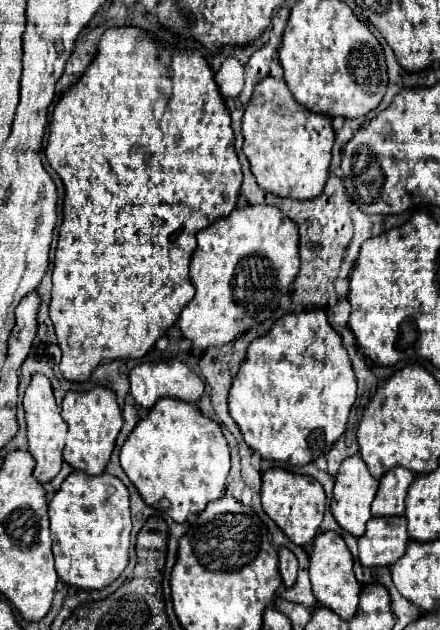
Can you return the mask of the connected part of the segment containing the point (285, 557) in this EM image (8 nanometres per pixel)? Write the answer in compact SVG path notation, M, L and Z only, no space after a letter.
M280 548L280 564L278 564L278 570L280 570L280 576L284 580L284 586L290 588L296 580L296 572L298 572L298 560L296 556L288 550L288 548Z

